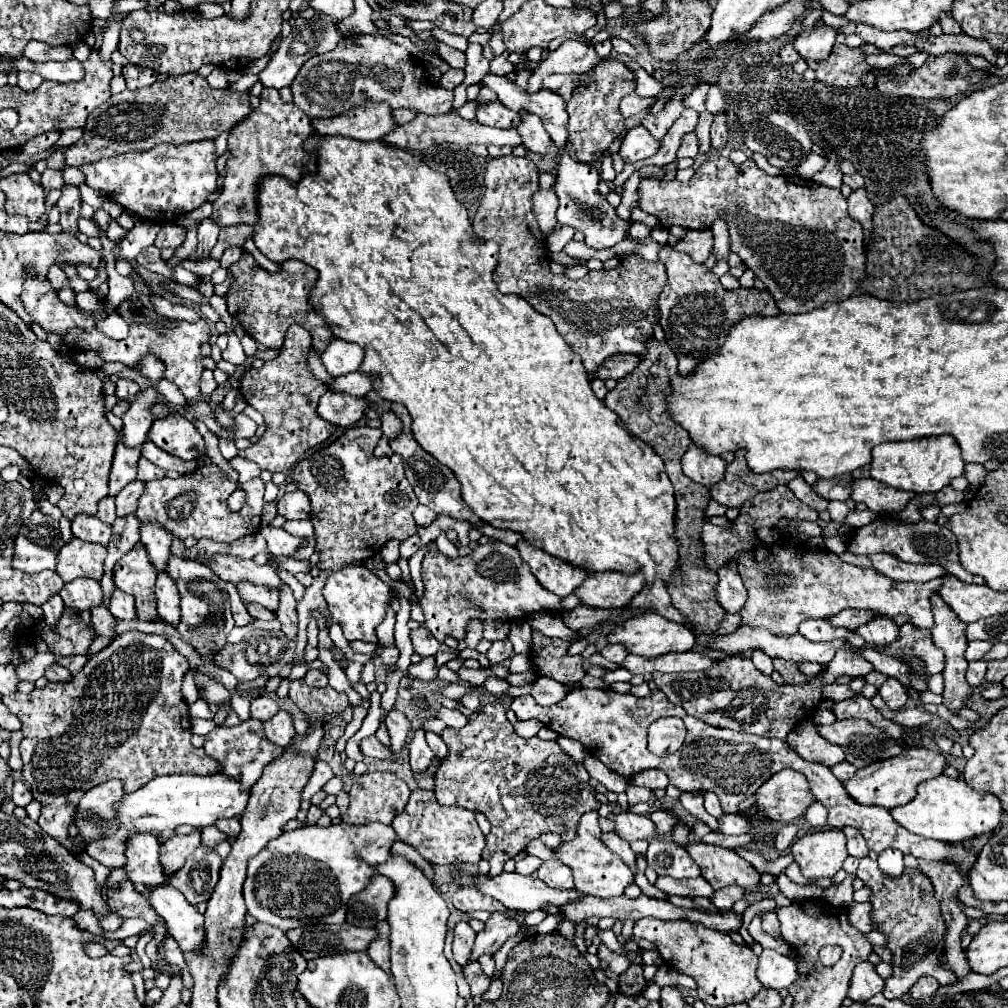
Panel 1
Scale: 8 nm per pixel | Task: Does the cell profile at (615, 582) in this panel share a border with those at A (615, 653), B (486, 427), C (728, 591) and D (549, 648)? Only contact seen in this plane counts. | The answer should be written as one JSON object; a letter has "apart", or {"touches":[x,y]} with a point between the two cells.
{"A":"apart","B":{"touches":[621,573]},"C":"apart","D":"apart"}

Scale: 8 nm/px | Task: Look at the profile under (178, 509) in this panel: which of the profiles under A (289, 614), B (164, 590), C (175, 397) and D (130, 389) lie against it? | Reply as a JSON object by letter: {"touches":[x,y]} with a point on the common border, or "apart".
{"A":"apart","B":"apart","C":"apart","D":"apart"}

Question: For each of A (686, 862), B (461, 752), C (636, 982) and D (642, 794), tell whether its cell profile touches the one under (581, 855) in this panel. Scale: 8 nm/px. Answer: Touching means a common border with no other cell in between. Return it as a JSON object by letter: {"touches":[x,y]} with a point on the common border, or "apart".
{"A":"apart","B":{"touches":[578,823]},"C":"apart","D":"apart"}

